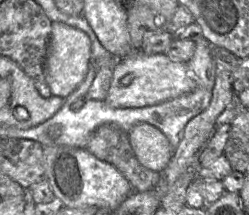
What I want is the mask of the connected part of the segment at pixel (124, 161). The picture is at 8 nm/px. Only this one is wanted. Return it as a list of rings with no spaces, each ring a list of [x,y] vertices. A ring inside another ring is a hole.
[[[114,123],[99,126],[85,147],[96,157],[113,164],[130,182],[134,191],[154,190],[161,173],[144,167],[130,143],[129,133]]]

